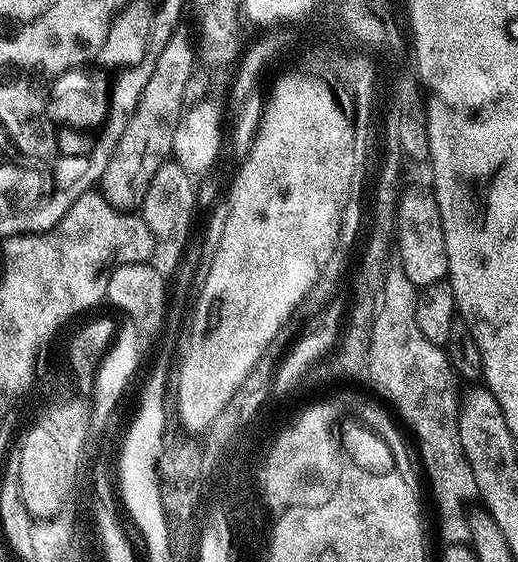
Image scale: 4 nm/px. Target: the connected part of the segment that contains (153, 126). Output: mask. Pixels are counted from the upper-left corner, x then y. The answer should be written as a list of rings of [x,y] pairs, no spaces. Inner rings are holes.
[[[167,36],[165,45],[157,50],[152,75],[148,75],[148,83],[144,83],[144,91],[140,91],[140,103],[136,103],[136,111],[130,113],[124,135],[120,135],[116,151],[112,151],[112,159],[108,159],[108,167],[104,167],[100,182],[102,198],[119,211],[141,210],[152,175],[160,171],[174,151],[174,132],[184,112],[185,87],[196,73],[196,51],[191,40],[189,43],[184,37],[174,36]]]

